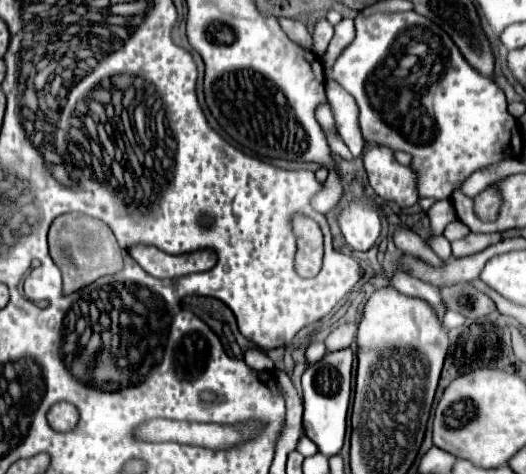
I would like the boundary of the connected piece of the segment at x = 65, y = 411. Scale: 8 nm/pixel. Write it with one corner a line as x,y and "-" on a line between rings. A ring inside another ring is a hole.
57,403
49,409
47,419
49,419
49,425
59,433
73,431
79,421
79,411
71,403

